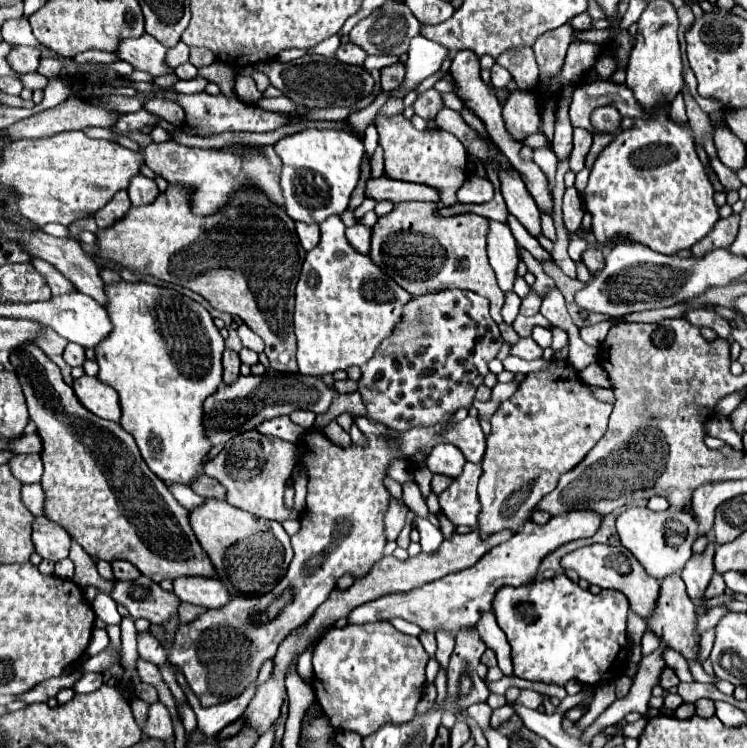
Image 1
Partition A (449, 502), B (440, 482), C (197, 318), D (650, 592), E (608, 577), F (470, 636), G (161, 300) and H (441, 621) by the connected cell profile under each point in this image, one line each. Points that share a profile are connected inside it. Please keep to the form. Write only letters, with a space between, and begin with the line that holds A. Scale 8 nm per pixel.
A
B
C G
D E
F
H

